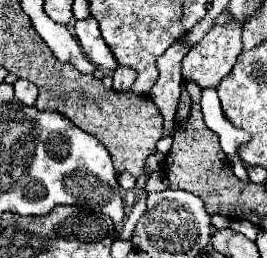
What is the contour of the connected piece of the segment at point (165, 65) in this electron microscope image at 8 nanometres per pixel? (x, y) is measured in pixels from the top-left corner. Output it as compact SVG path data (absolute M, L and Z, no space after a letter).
M182 38L170 46L160 58L158 58L158 70L160 76L156 84L150 90L150 98L160 110L164 118L164 130L166 134L172 134L176 130L176 110L178 110L178 100L182 92L182 74L180 74L180 62L188 48L184 46Z

